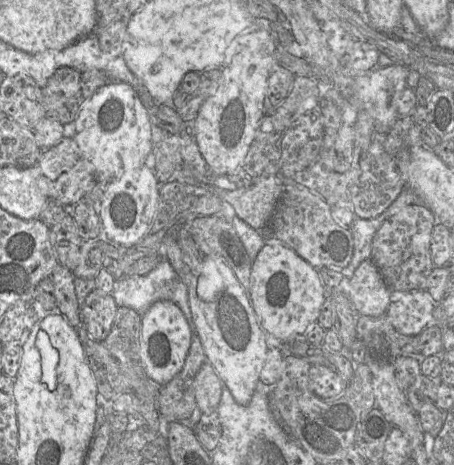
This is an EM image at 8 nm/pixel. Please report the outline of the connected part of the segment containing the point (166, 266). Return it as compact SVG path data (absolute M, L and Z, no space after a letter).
M162 258L158 265L146 275L124 276L115 280L112 296L118 307L129 307L140 314L143 314L158 300L169 300L181 309L187 322L193 320L189 306L187 279L177 274L165 258Z

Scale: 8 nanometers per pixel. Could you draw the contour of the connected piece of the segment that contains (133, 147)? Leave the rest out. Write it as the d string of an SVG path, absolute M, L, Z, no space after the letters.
M111 81L99 88L81 107L74 120L74 140L82 154L92 163L97 177L116 179L127 170L140 168L154 149L151 120L140 93L132 85Z

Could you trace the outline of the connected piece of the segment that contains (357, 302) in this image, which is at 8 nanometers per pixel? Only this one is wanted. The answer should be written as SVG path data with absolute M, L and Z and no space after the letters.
M371 259L364 260L350 280L344 277L339 287L328 290L346 293L359 315L385 315L391 302L391 291Z

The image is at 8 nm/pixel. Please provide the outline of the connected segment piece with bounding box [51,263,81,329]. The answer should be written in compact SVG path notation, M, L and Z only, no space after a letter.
M60 263L54 269L52 282L55 290L56 306L74 329L81 325L81 315L74 287L74 275Z

